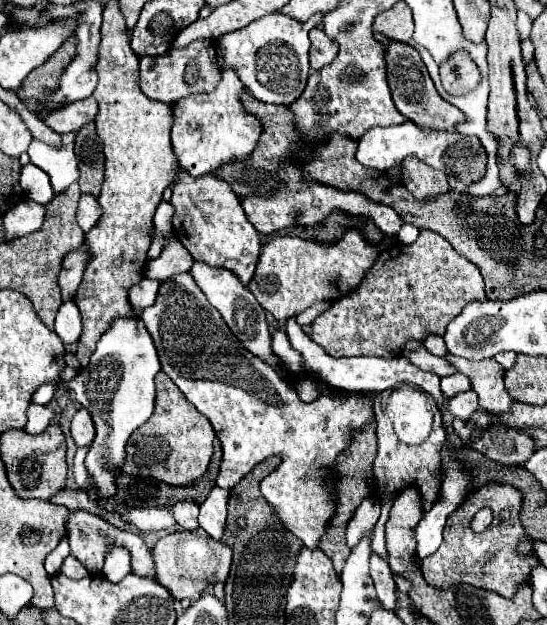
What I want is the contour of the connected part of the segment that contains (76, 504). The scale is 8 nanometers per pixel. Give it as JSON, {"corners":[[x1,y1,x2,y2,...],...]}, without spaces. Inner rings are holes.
{"corners":[[65,489,65,491,59,491,59,495,55,495,55,499,51,499,55,505,65,505,71,513,73,511,89,511,93,515,99,515,101,519,105,521,111,521,111,513,101,509,95,501,89,499,89,495,85,491,71,491,71,489]]}

